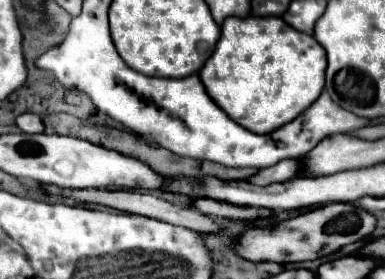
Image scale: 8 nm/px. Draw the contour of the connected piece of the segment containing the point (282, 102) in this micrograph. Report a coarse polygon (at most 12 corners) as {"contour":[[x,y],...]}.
{"contour":[[280,16],[226,18],[210,98],[268,134],[324,88],[326,54]]}

